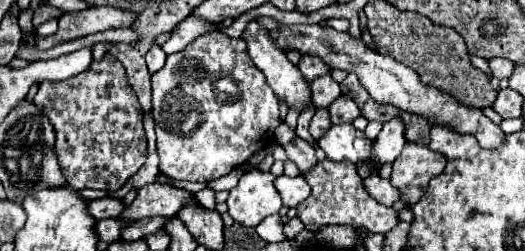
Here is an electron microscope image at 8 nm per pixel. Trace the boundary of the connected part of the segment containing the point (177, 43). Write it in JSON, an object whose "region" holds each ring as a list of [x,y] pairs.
{"region":[[[186,17],[190,21],[180,21],[176,25],[176,29],[172,31],[172,37],[162,45],[164,53],[178,53],[182,51],[192,39],[196,39],[198,35],[204,35],[208,31],[212,31],[212,23],[204,21],[204,19],[196,19],[196,17]]]}

